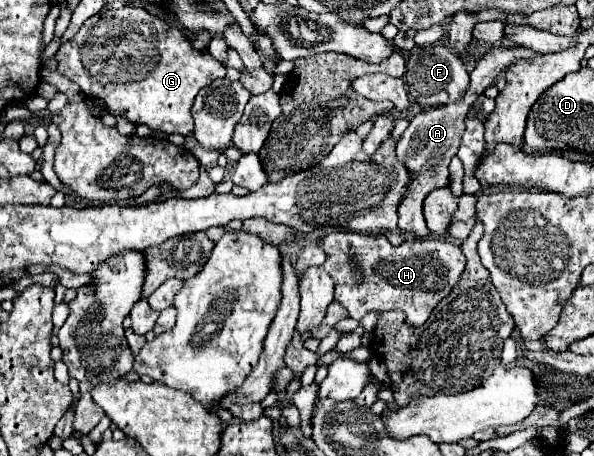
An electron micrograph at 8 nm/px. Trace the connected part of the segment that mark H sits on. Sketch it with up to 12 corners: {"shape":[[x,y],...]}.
{"shape":[[439,238],[317,240],[353,320],[399,310],[423,326],[465,260]]}

